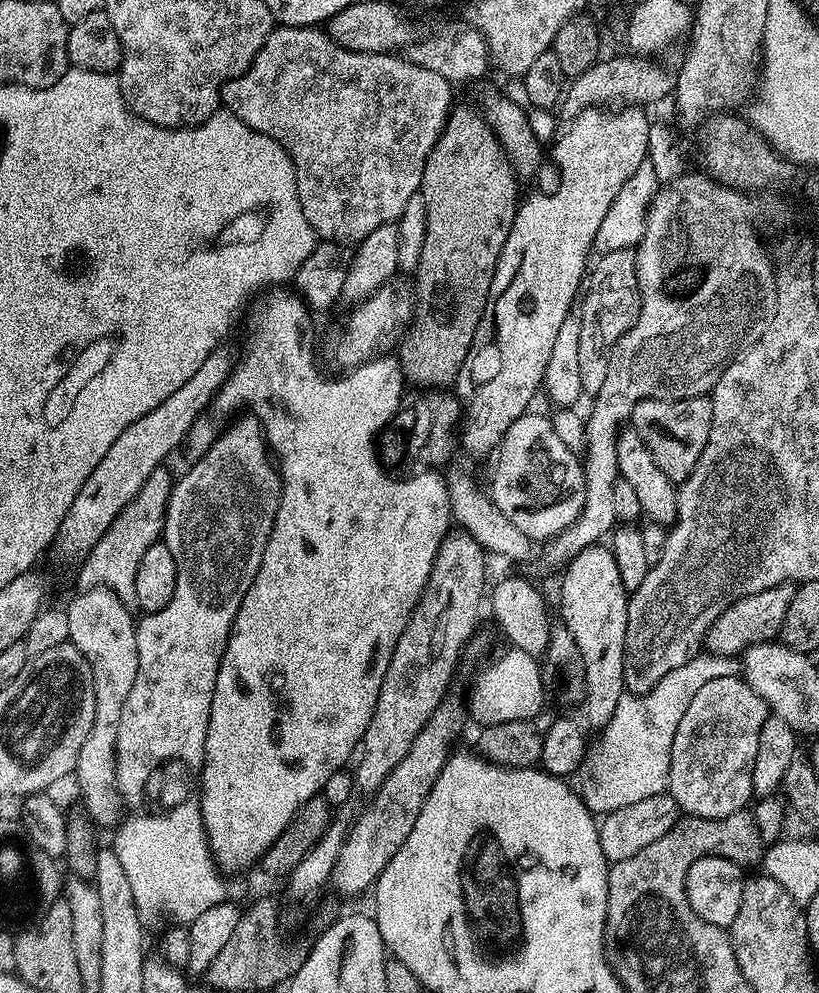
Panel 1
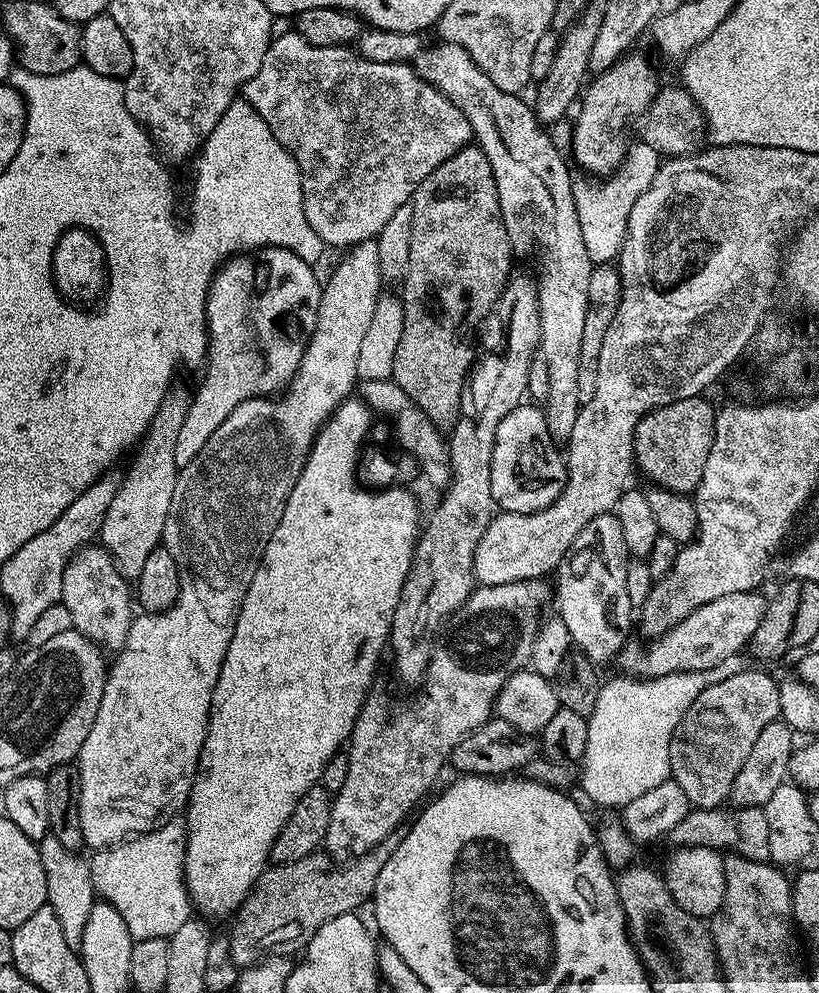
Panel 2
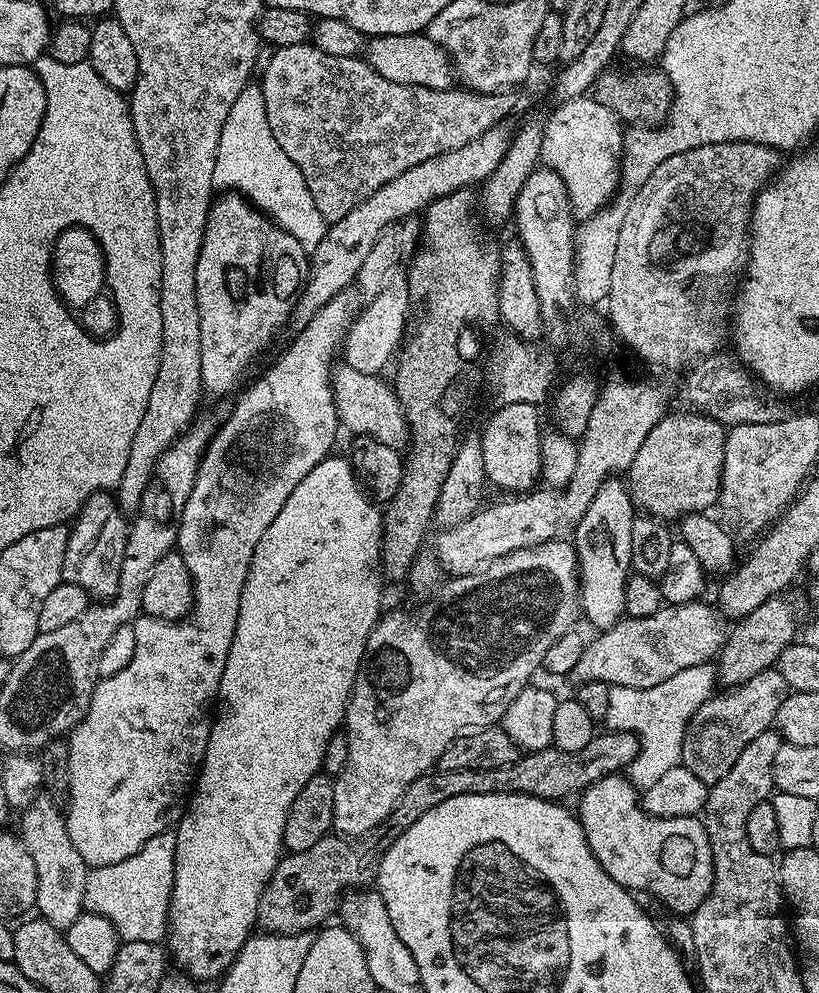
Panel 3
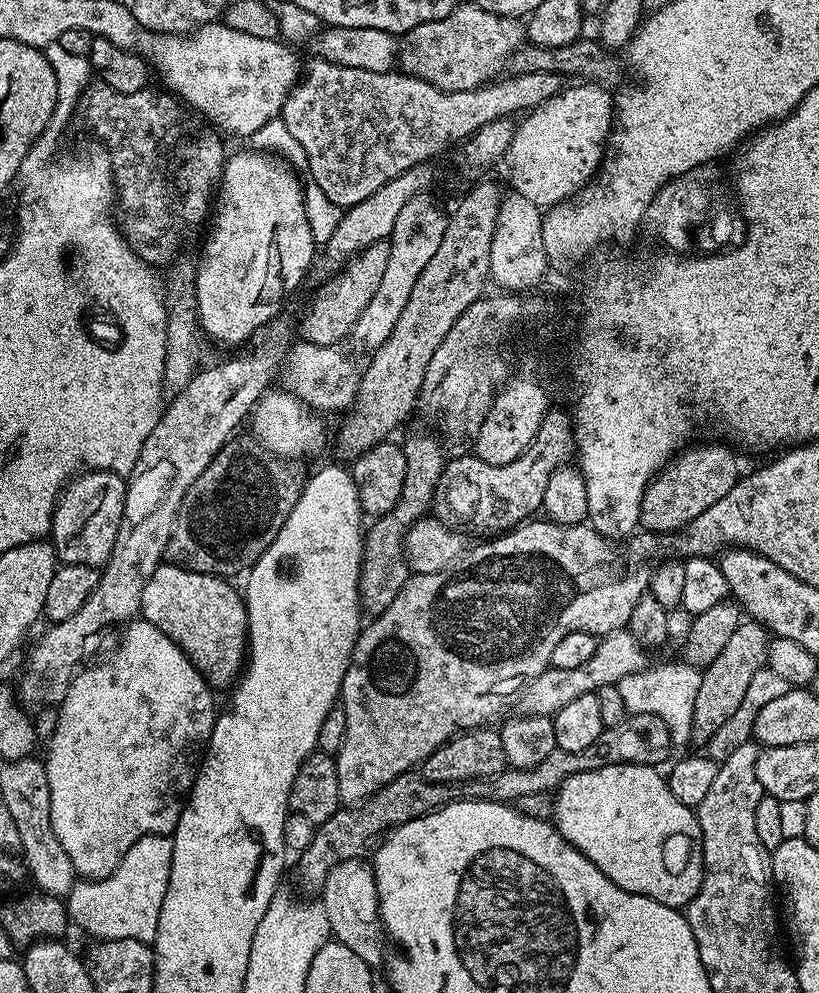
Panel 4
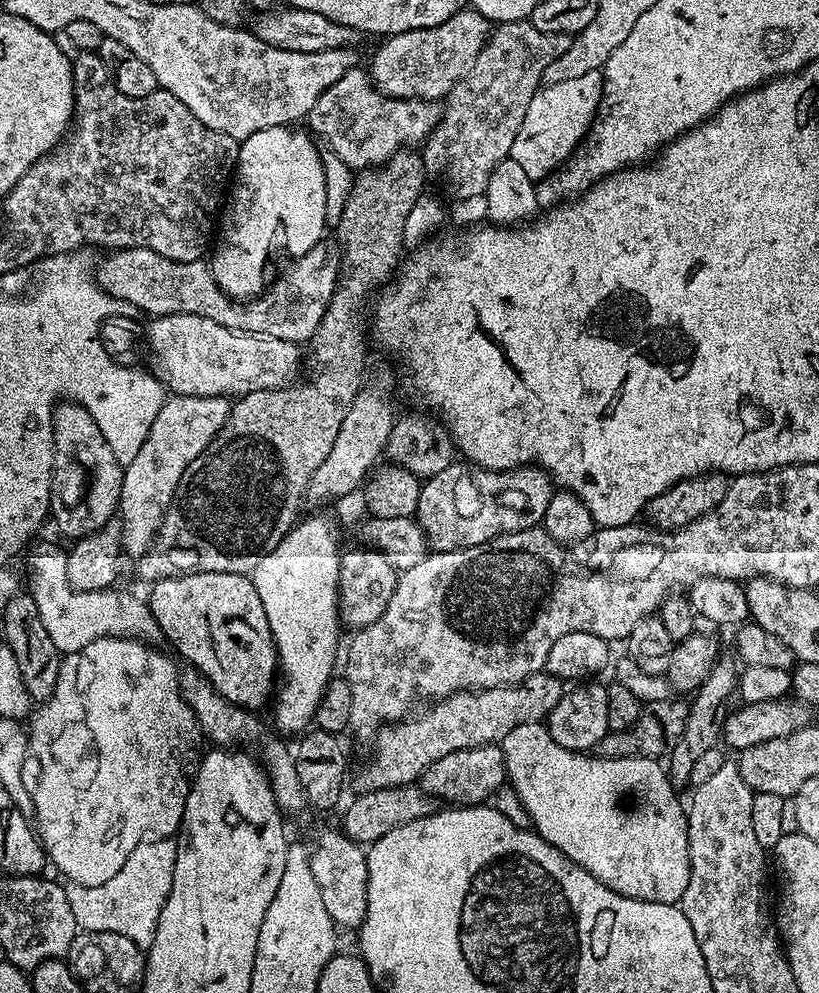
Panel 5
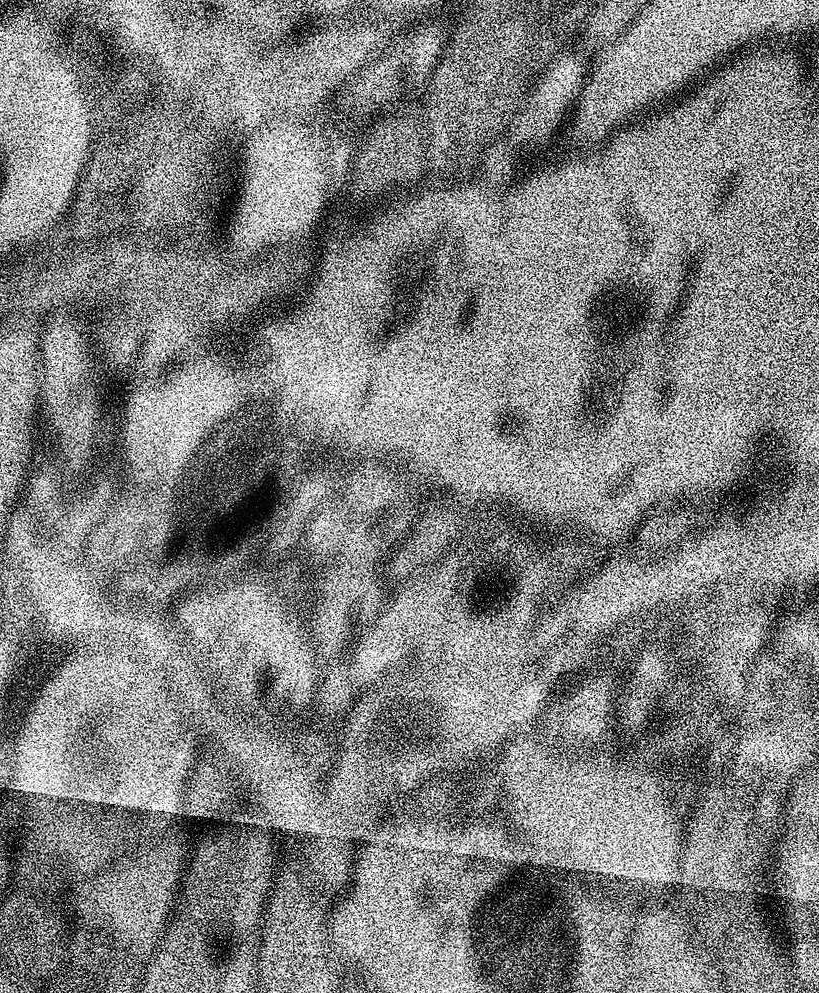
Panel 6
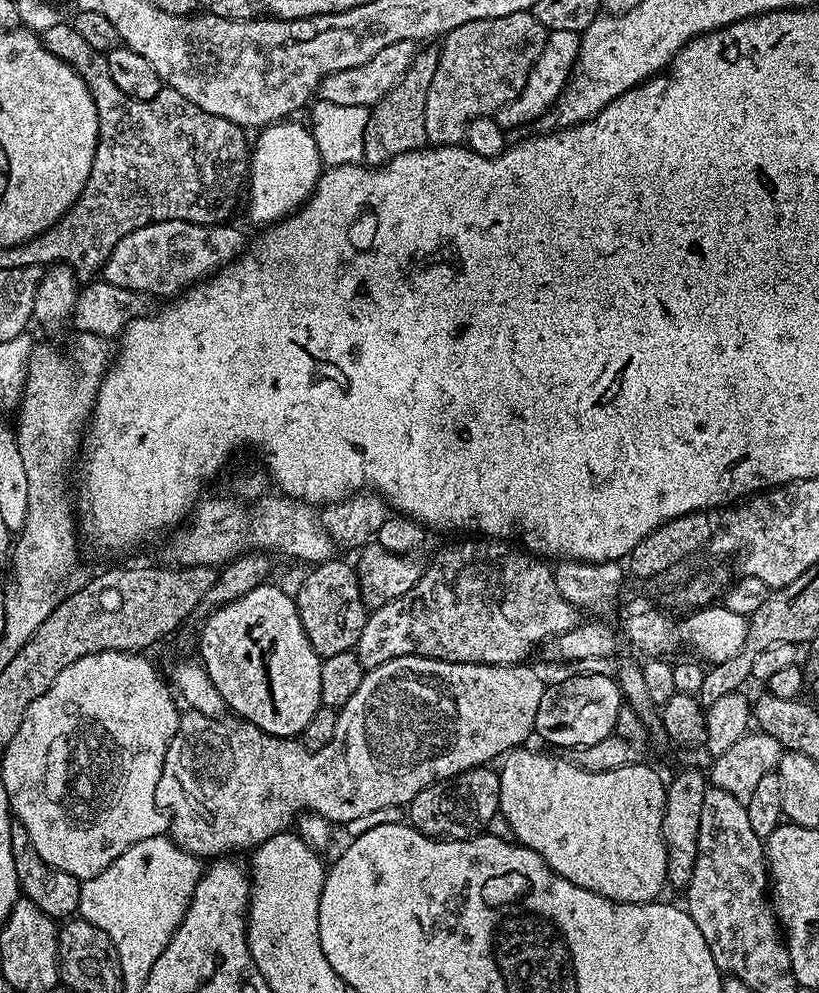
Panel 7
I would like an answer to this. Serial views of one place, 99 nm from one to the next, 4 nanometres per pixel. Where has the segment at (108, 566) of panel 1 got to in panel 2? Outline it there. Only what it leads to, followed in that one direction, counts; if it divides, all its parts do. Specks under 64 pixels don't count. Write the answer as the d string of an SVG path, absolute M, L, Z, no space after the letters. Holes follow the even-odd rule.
M179 386L169 388L164 395L147 432L135 449L136 457L133 458L128 473L123 473L118 494L114 494L110 507L106 509L106 518L102 518L99 543L112 556L116 569L129 582L135 582L139 578L142 574L142 562L146 562L153 550L162 544L178 475L176 447L180 444L180 431L188 420L188 396L190 400L190 392Z

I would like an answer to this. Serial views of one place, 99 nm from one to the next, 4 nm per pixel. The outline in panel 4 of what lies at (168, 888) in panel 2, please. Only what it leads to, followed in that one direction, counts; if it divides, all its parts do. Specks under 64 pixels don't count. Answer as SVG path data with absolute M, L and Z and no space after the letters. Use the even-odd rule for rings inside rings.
M143 836L126 850L122 862L105 880L77 879L68 892L66 907L68 919L76 924L93 941L134 938L151 945L158 930L158 914L162 910L162 898L166 898L166 886L170 882L172 865L172 837Z

